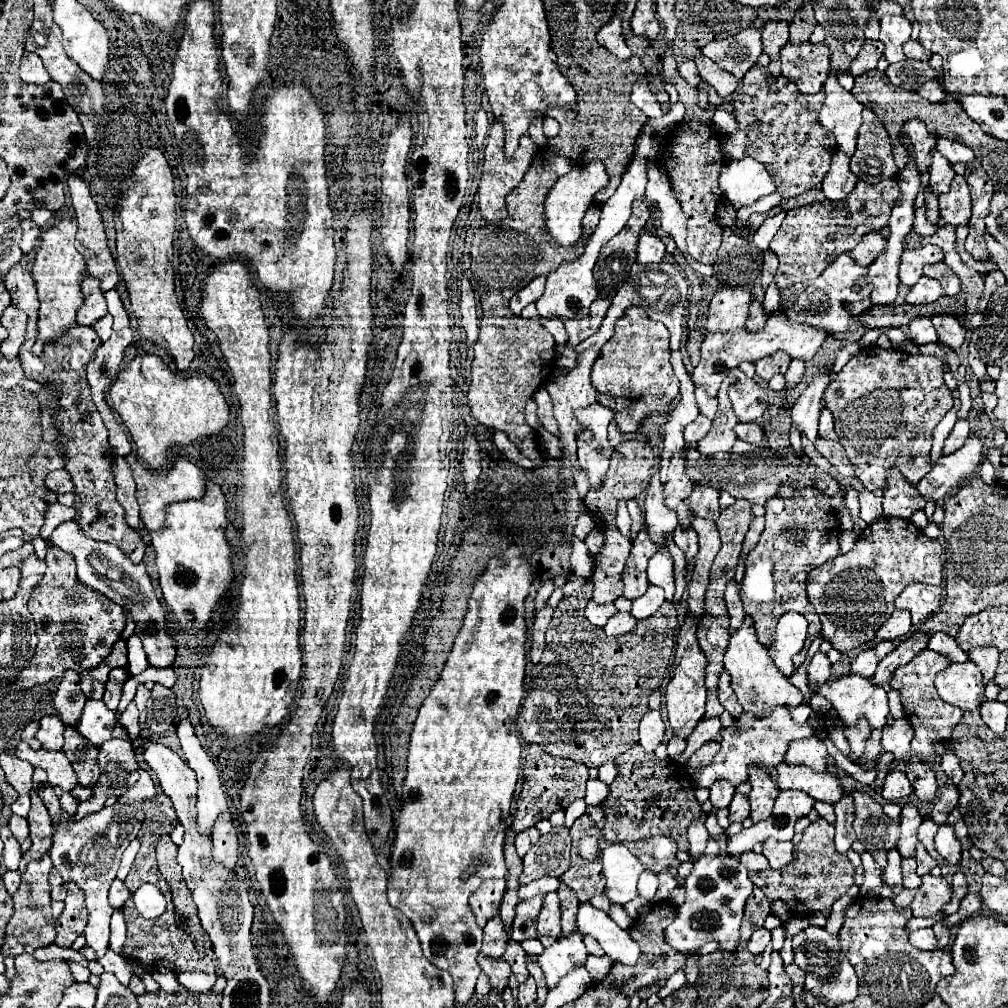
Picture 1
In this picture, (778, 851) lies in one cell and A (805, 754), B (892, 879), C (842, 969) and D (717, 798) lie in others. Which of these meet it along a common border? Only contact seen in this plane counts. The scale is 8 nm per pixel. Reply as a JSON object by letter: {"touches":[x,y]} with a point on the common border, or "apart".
{"A":"apart","B":"apart","C":"apart","D":"apart"}

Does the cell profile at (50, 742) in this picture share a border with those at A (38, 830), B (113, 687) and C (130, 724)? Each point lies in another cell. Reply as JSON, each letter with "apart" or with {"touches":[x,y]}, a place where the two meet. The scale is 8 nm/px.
{"A":"apart","B":"apart","C":"apart"}

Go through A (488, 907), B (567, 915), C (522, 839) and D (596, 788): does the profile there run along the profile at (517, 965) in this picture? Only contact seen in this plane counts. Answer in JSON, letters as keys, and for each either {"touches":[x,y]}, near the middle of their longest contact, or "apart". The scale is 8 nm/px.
{"A":"apart","B":"apart","C":"apart","D":"apart"}

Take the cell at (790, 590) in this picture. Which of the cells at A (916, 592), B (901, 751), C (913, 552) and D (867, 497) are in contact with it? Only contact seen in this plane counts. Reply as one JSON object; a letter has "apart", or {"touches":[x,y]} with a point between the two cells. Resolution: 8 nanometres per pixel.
{"A":"apart","B":"apart","C":{"touches":[808,574]},"D":"apart"}

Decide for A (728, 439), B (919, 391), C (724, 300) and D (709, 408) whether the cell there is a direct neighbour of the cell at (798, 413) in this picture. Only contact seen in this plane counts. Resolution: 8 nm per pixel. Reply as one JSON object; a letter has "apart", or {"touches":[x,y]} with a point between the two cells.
{"A":"apart","B":{"touches":[824,391]},"C":"apart","D":"apart"}

